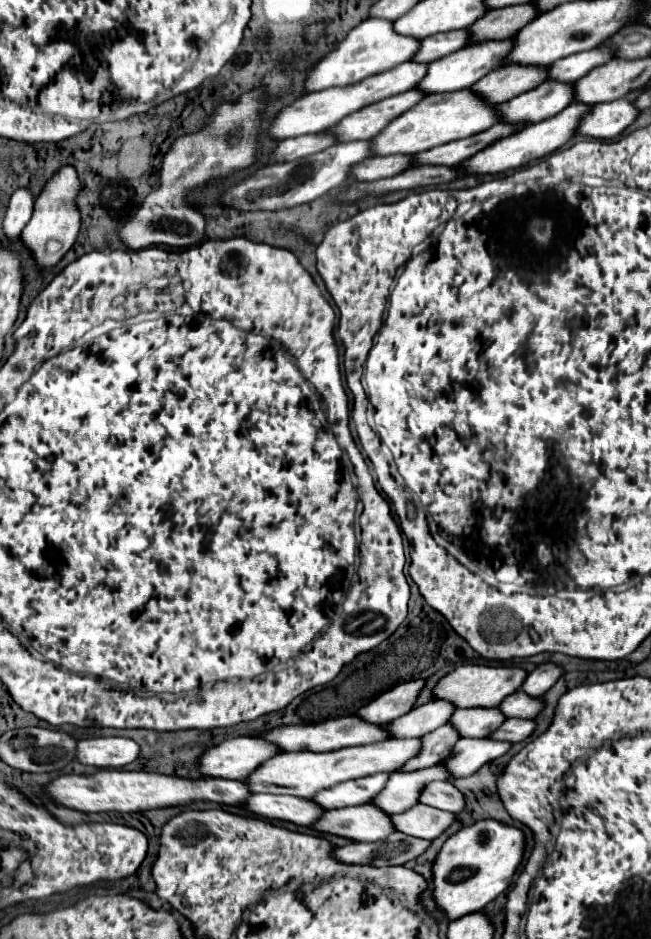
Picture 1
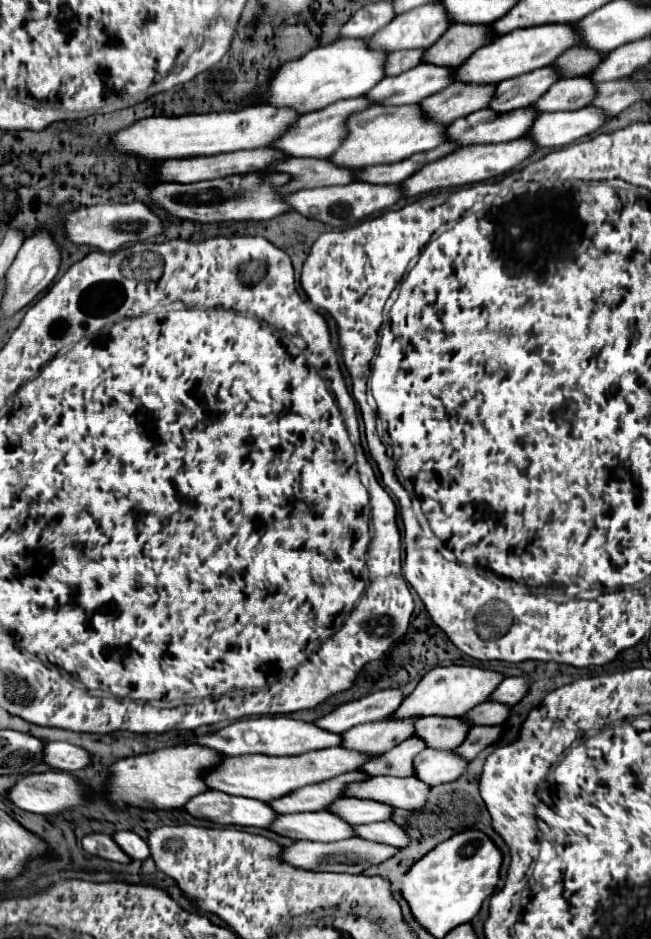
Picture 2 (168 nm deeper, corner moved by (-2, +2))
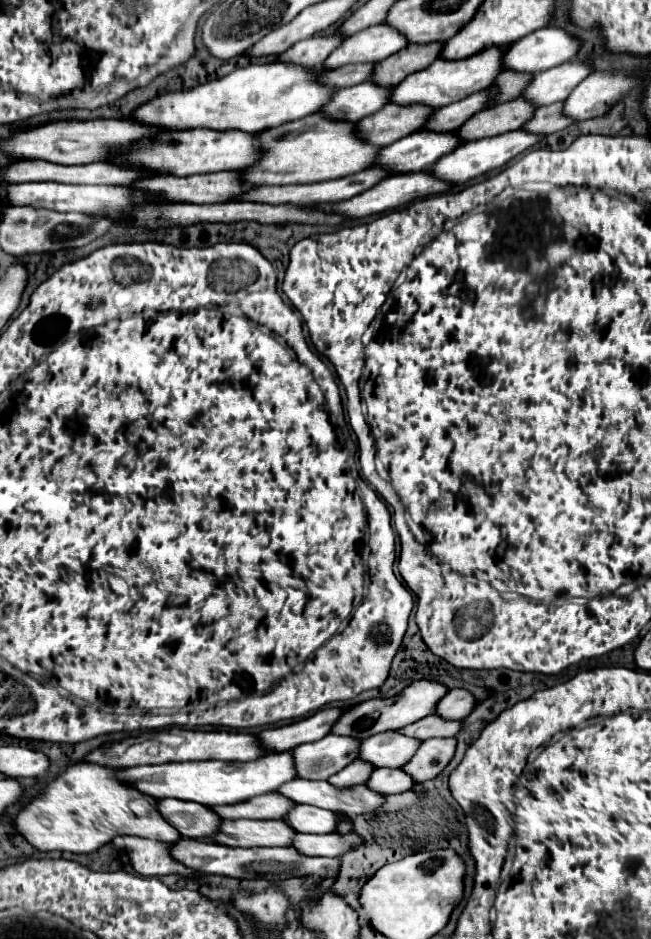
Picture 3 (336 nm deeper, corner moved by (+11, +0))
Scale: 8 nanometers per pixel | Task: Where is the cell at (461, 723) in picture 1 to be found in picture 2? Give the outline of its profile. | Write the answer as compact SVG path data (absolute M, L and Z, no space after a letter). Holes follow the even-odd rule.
M424 716L416 722L416 736L424 738L428 748L458 748L466 732L470 732L470 726L474 724L466 724L466 720L462 720L460 716Z

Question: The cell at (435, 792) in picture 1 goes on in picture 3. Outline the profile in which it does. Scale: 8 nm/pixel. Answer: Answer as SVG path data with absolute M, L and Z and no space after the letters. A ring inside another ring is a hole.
M301 778L293 782L285 782L285 786L281 786L281 790L277 792L289 798L293 804L311 804L325 810L341 810L349 816L373 812L385 800L385 796L375 794L365 784L353 786L349 790L341 790L331 786L327 780L315 782Z

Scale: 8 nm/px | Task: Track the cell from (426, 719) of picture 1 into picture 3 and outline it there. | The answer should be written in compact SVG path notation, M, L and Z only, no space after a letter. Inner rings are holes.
M327 734L319 742L297 746L291 754L299 778L327 780L331 774L337 774L357 758L359 744L361 742L357 738Z

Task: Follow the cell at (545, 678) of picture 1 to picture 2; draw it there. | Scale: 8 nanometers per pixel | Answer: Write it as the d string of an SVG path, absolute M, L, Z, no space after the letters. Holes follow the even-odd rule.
M512 676L512 678L506 678L498 688L496 692L492 694L490 700L498 700L498 702L504 702L504 704L518 704L518 700L522 700L522 696L526 696L526 692L530 690L530 678L528 676Z

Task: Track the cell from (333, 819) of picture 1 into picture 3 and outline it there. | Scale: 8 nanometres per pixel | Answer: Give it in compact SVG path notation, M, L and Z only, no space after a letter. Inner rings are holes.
M225 820L211 836L213 842L231 848L289 846L295 832L283 820Z

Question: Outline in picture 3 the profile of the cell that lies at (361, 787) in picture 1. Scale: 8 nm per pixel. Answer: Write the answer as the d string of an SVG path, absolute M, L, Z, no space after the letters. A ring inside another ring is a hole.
M263 794L257 798L249 798L249 802L237 802L233 806L211 806L211 810L221 820L237 820L237 818L283 818L293 802L283 798L281 794Z

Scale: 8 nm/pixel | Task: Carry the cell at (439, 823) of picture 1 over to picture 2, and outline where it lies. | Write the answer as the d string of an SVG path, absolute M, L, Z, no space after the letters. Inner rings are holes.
M394 820L356 826L356 836L374 840L374 842L384 842L384 844L398 846L398 848L404 848L406 844L410 844L410 836L406 836L406 828L396 824Z

